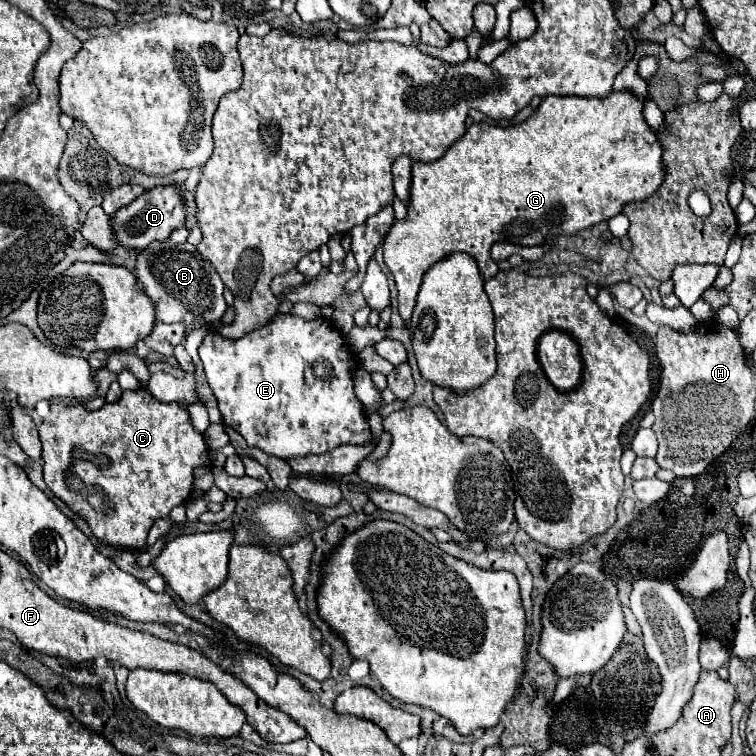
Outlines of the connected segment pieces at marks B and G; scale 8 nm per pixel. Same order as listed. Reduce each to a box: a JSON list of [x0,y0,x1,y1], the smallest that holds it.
[[135,239,227,329],[383,91,665,321]]

